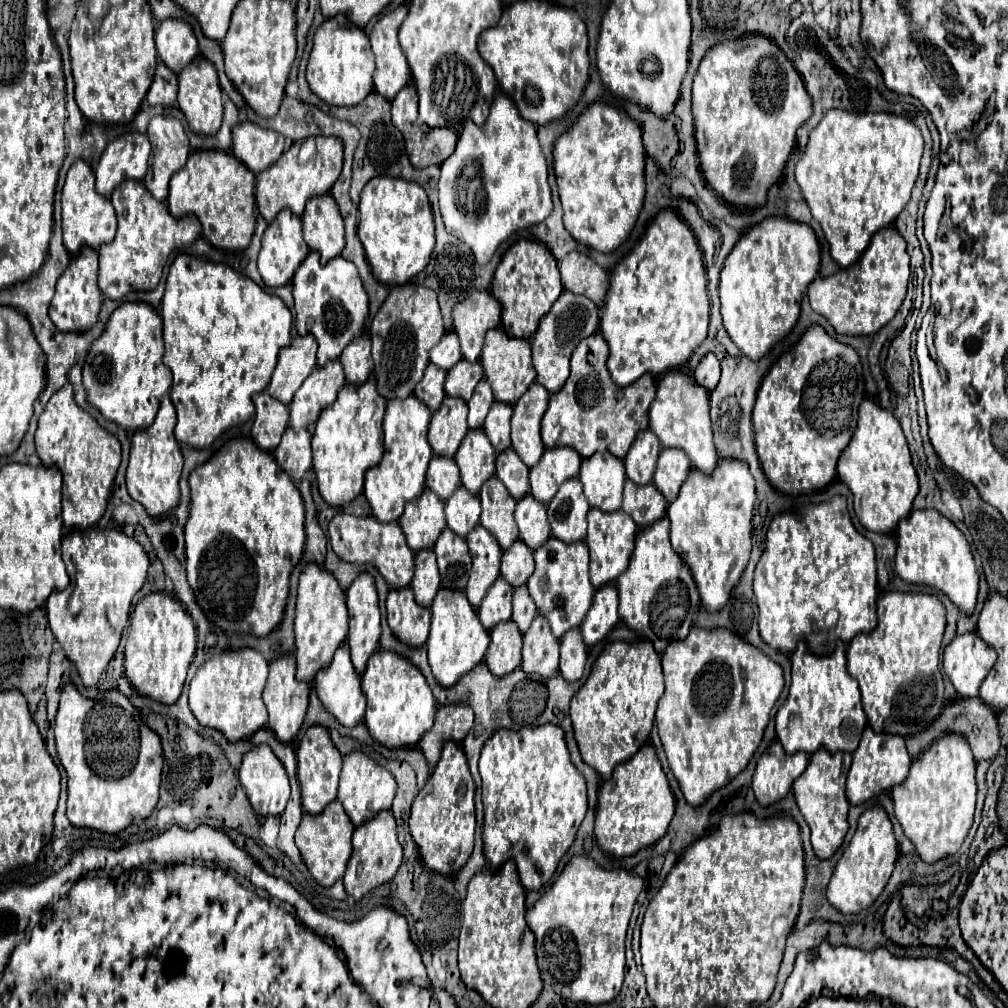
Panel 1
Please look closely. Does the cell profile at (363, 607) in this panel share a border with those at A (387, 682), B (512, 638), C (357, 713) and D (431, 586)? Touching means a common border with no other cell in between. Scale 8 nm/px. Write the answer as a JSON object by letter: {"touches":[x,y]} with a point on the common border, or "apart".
{"A":{"touches":[368,659]},"B":"apart","C":{"touches":[351,658]},"D":"apart"}

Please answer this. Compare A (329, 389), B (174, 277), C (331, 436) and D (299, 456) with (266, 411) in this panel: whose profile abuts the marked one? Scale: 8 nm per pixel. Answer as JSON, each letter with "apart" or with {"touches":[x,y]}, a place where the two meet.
{"A":{"touches":[288,416]},"B":{"touches":[253,402]},"C":"apart","D":{"touches":[280,439]}}

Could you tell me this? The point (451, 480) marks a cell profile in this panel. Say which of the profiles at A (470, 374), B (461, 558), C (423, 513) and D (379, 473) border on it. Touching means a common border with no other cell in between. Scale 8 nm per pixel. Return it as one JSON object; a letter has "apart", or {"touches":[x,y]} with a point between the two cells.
{"A":"apart","B":"apart","C":{"touches":[435,493]},"D":{"touches":[425,470]}}

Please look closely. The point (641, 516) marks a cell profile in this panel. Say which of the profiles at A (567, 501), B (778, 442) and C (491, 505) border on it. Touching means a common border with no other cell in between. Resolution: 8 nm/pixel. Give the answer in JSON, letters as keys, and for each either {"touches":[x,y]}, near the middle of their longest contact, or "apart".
{"A":"apart","B":"apart","C":"apart"}

